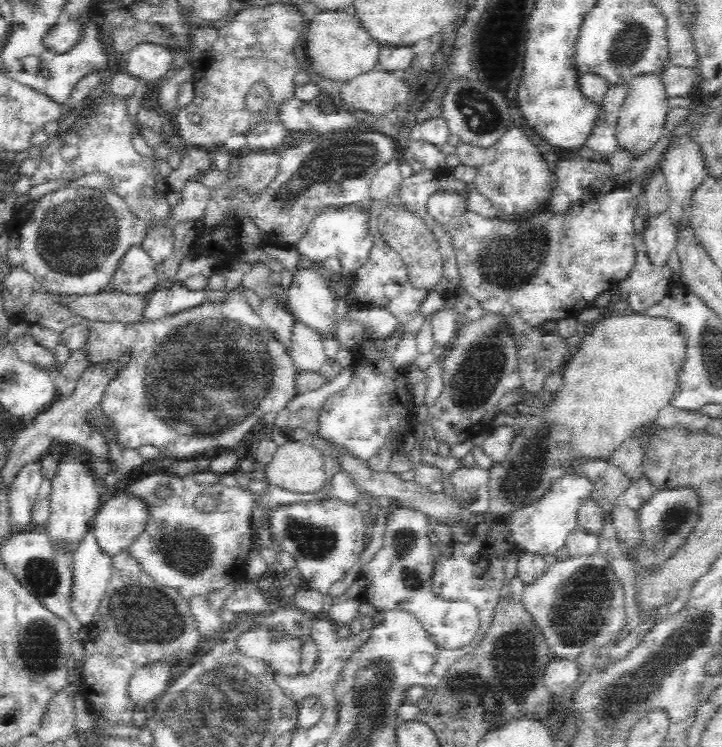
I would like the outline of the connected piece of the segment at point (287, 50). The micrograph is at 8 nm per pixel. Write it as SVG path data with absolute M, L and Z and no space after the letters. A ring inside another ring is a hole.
M272 4L272 6L250 6L231 19L225 19L224 26L218 24L219 38L217 42L195 62L193 67L194 98L186 108L176 113L178 130L182 142L188 148L200 148L209 152L216 147L224 146L234 135L244 135L245 132L263 121L277 118L277 108L295 95L294 76L301 66L295 57L295 47L303 42L304 18L292 6ZM264 83L270 91L267 114L252 115L246 109L246 95L254 84Z

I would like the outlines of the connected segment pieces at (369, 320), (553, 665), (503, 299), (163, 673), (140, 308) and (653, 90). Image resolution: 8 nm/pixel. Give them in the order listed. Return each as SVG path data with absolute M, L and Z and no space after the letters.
M382 307L350 308L346 315L351 320L359 320L376 339L387 339L397 328L397 318Z
M553 658L545 668L543 681L550 693L556 696L577 684L578 674L577 659Z
M659 164L652 169L647 169L646 173L635 180L632 184L625 188L614 188L609 193L598 194L595 198L590 199L587 202L578 202L565 212L563 215L552 215L550 211L544 211L536 213L531 219L521 220L518 224L514 221L504 221L498 218L488 219L487 217L480 216L474 212L467 210L465 205L465 198L459 194L452 192L441 192L432 195L428 199L428 212L429 215L436 219L438 224L441 224L446 232L451 236L451 243L453 250L456 252L457 268L459 269L459 288L466 291L474 300L479 302L479 305L485 309L487 313L502 314L503 316L514 316L520 315L520 318L524 320L526 324L532 327L539 326L540 324L548 321L558 321L563 317L575 318L578 313L581 313L585 307L594 302L597 296L600 296L602 292L611 291L611 289L625 281L636 260L636 249L634 240L634 218L637 216L636 207L638 204L638 196L643 194L642 186L644 186L645 176L649 175L650 172L657 171Z
M158 661L135 672L128 686L128 696L130 702L134 703L134 710L144 710L150 700L163 695L175 667L176 664L172 662Z
M104 290L90 295L61 295L72 312L88 321L132 324L143 320L146 295Z
M657 73L635 76L627 84L627 97L614 128L616 129L618 148L628 150L632 158L638 158L658 142L669 113L668 97L666 91L664 91L660 74Z

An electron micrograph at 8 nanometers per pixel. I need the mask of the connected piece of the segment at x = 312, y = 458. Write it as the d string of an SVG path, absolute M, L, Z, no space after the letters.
M309 440L287 441L266 465L265 481L297 494L318 493L325 484L323 456Z

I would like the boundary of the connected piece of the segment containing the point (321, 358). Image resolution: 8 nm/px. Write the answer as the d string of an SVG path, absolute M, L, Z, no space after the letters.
M295 321L289 352L294 368L298 371L318 373L327 359L322 342L322 337L312 331L312 328Z

